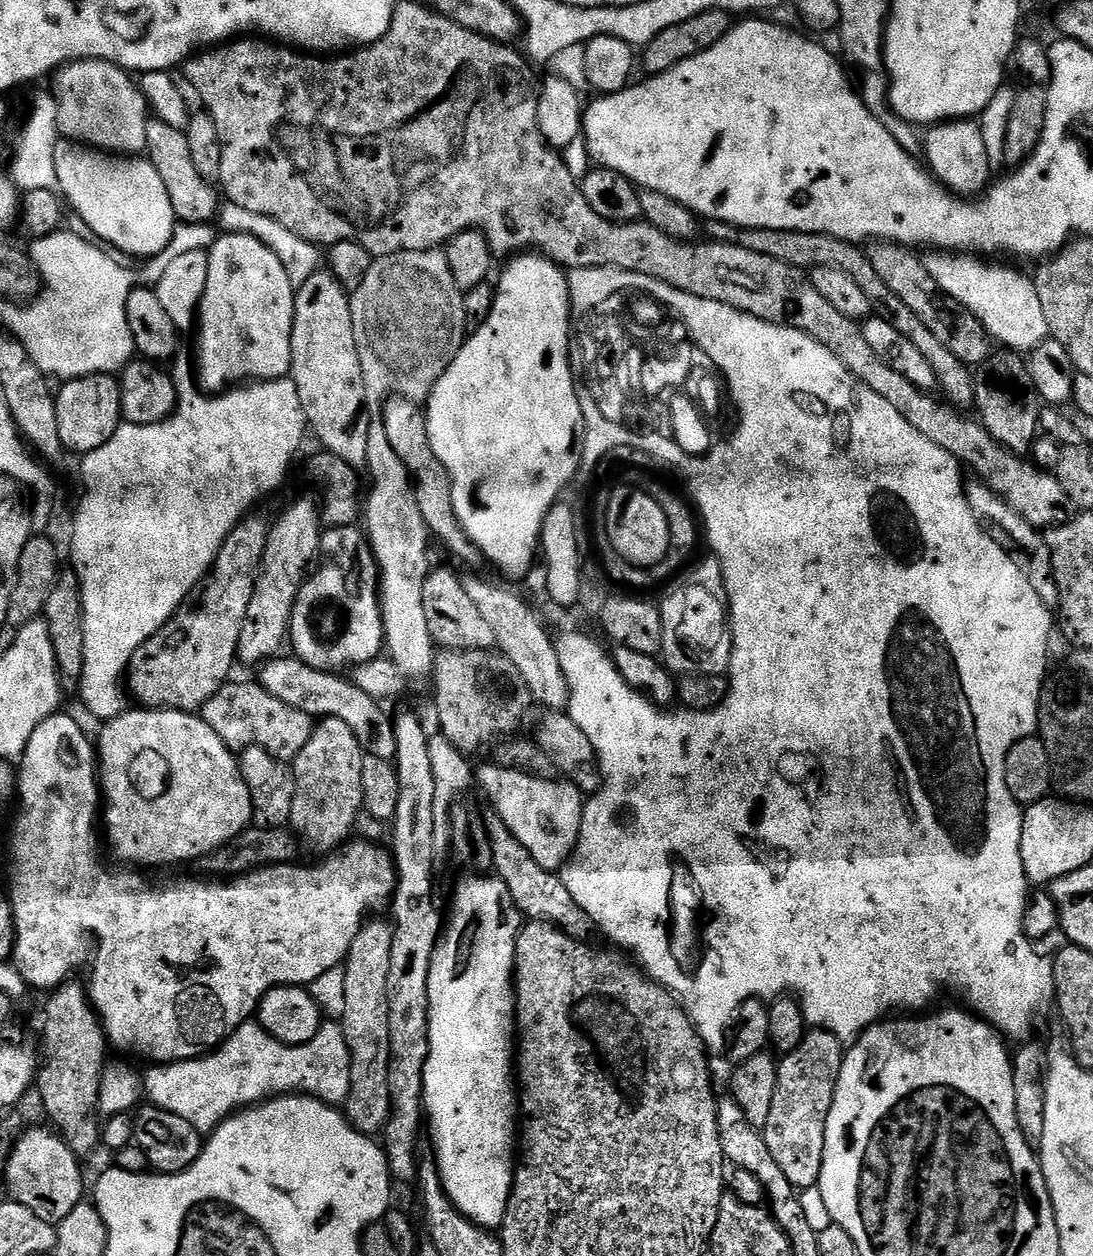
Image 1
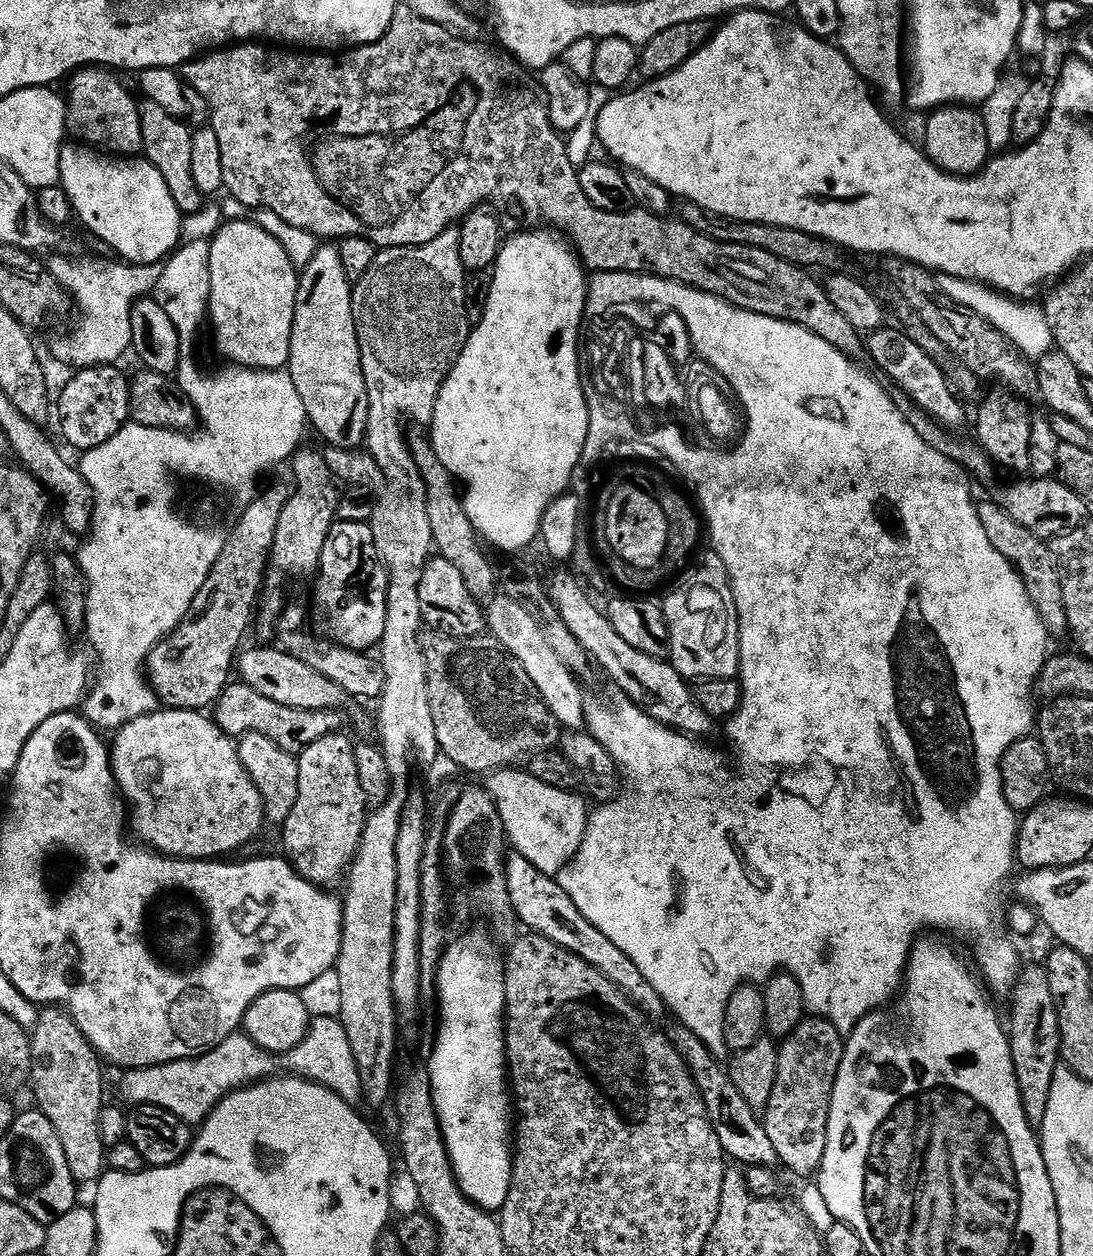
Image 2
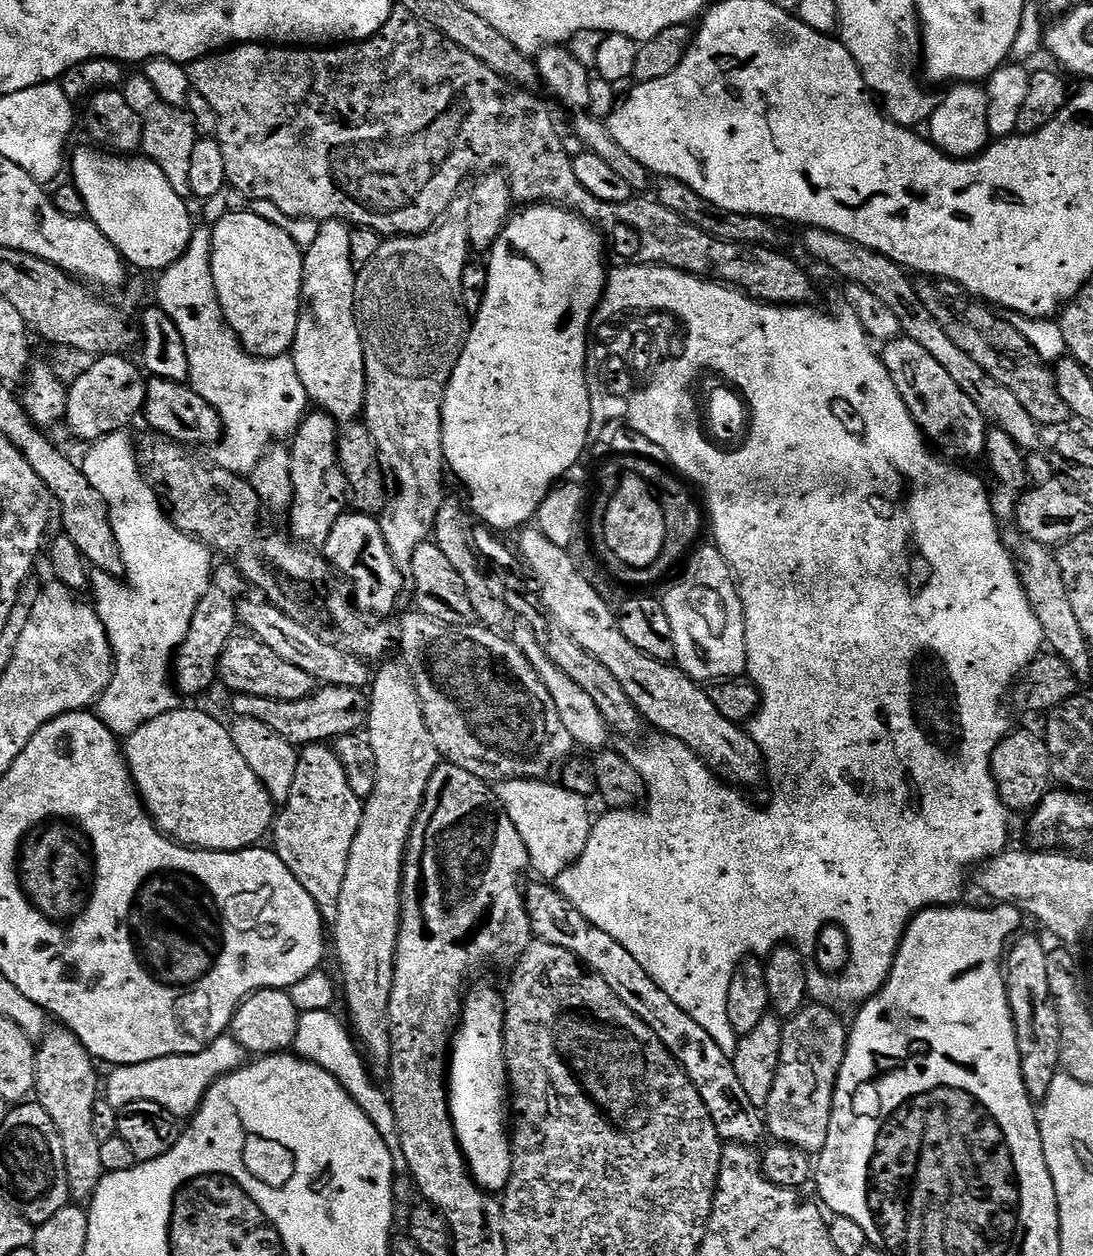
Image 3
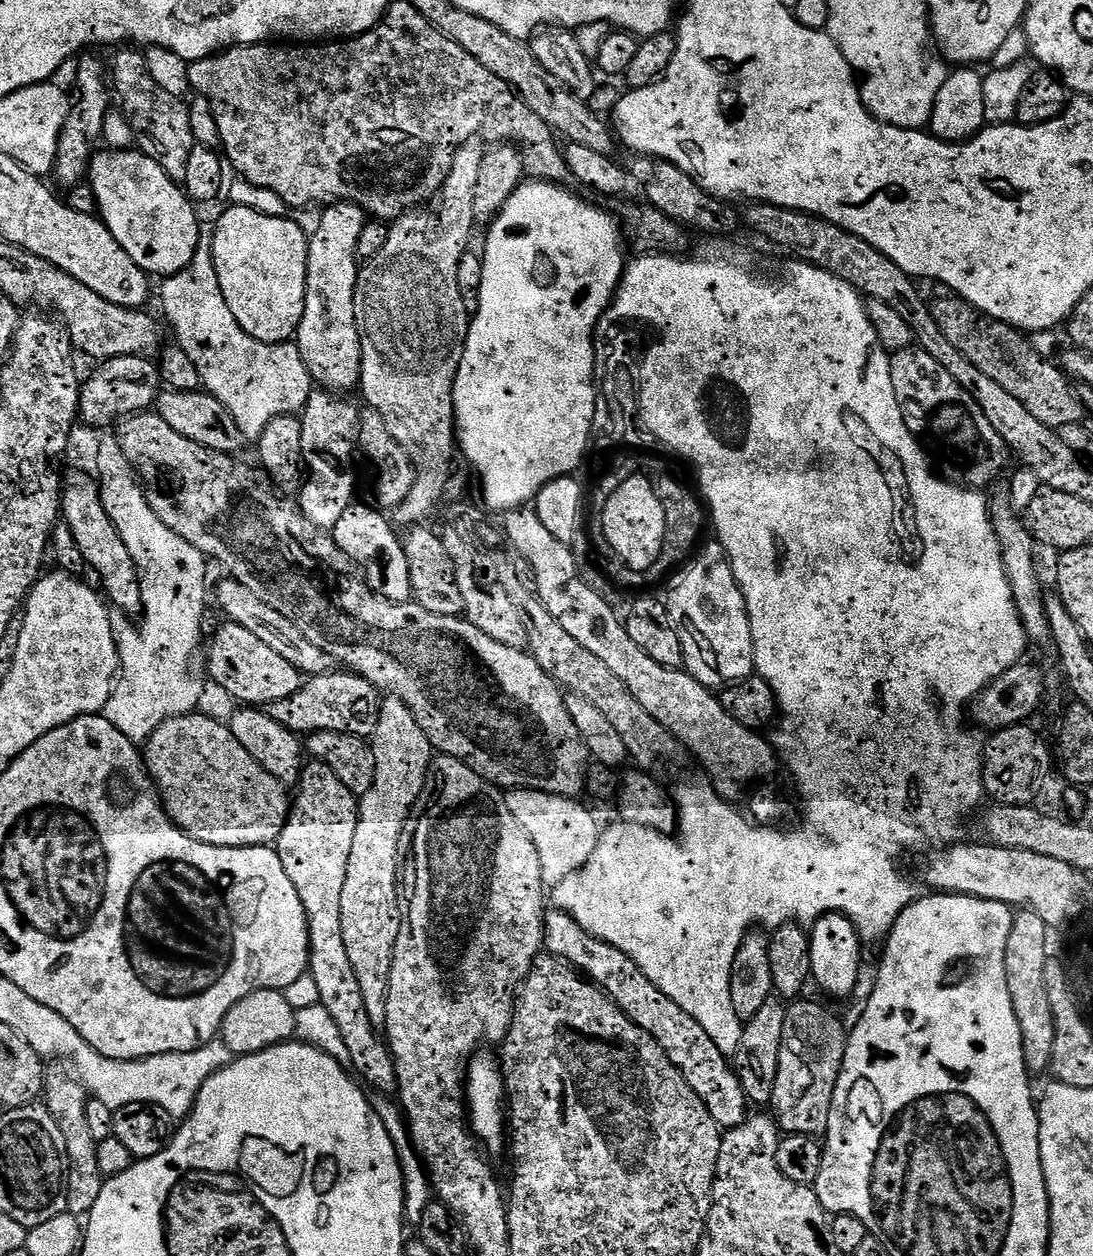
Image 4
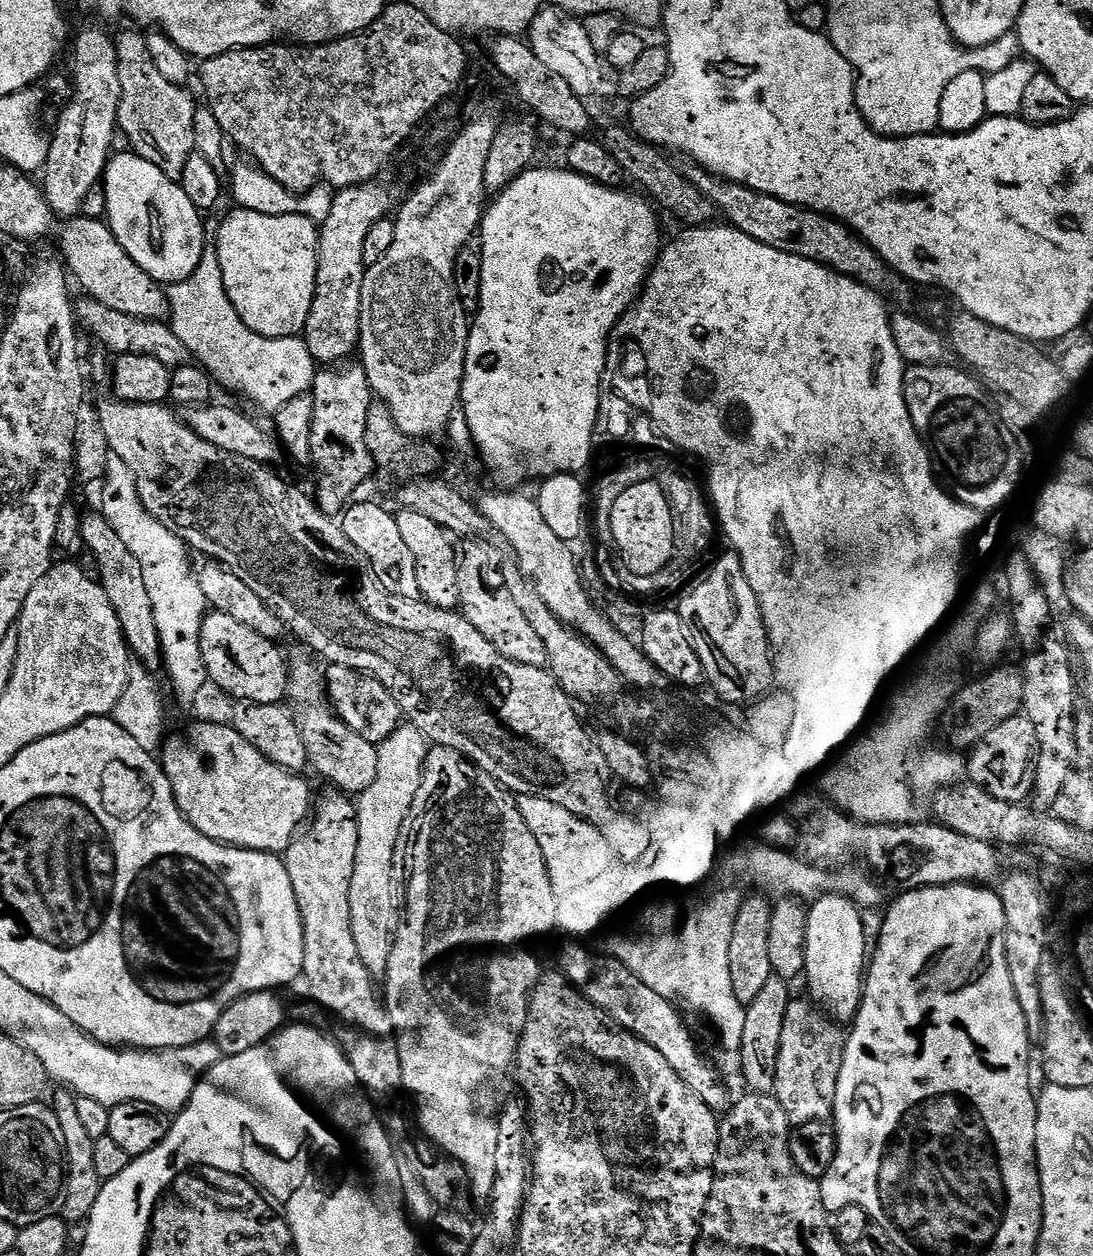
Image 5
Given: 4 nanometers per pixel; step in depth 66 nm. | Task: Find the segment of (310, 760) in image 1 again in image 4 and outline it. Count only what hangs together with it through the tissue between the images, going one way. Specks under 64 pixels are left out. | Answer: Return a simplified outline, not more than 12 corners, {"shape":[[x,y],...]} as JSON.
{"shape":[[304,765],[274,847],[308,914],[308,966],[377,1093],[396,1063],[342,936],[358,797]]}

